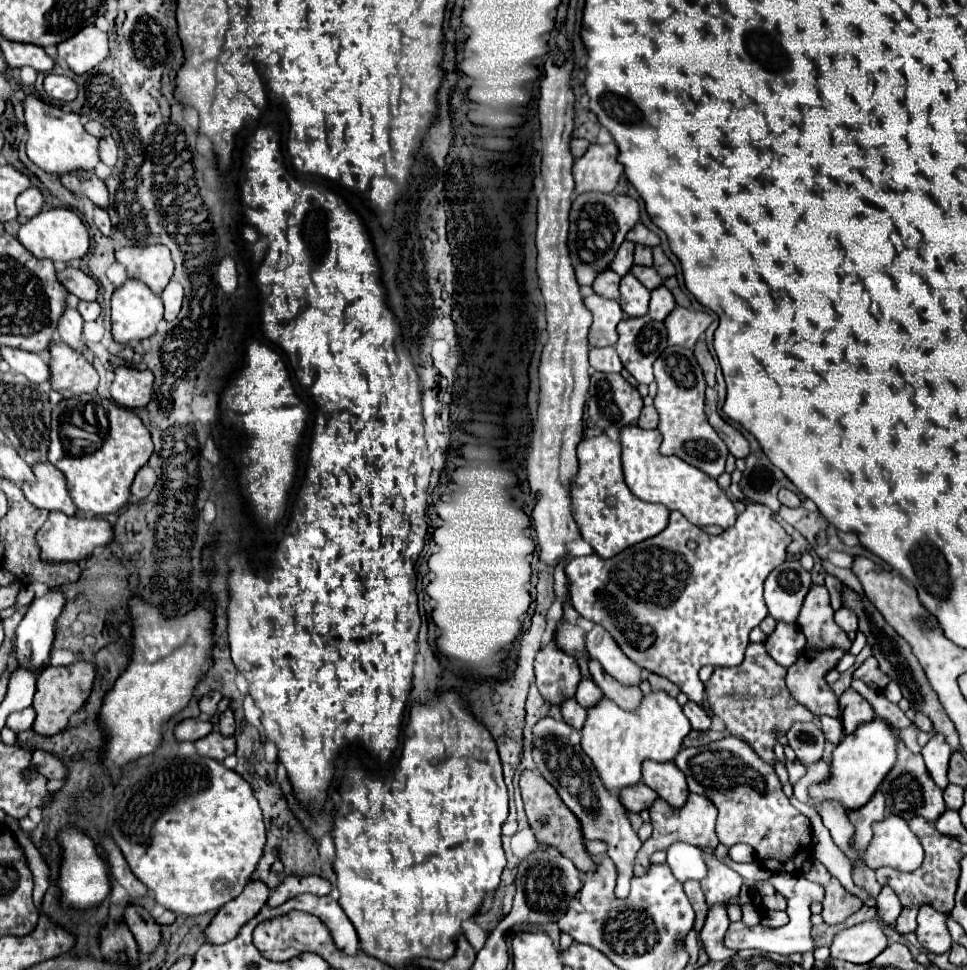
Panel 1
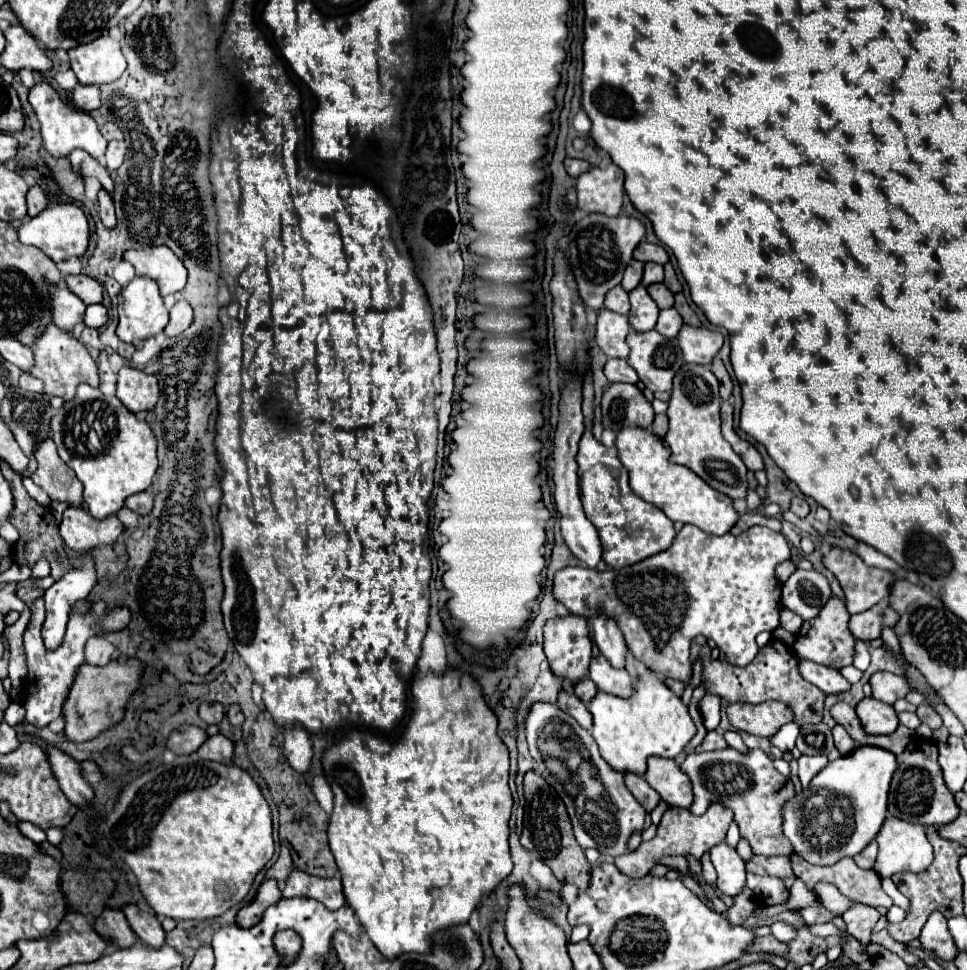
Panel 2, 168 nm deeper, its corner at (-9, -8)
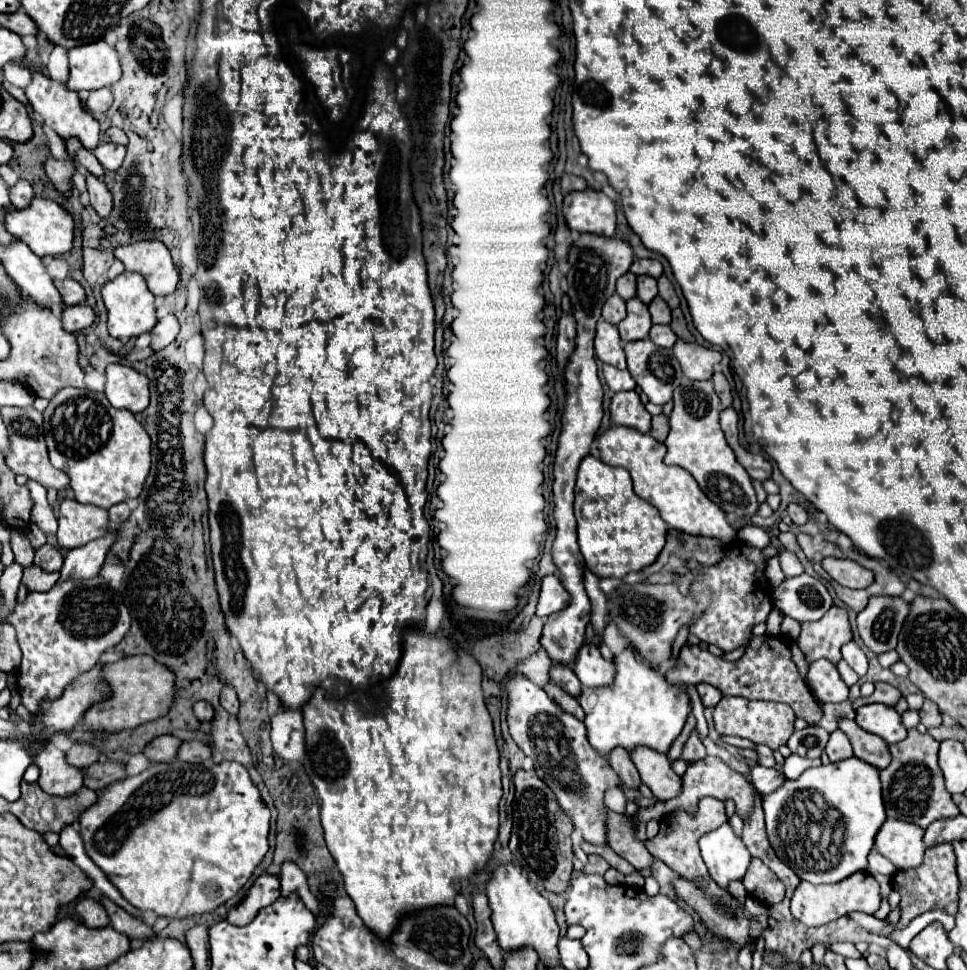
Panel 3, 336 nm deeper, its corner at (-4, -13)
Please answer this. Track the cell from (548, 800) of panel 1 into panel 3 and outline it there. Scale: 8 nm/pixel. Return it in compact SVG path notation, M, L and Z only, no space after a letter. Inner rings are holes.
M518 769L514 775L514 785L516 785L516 797L514 797L514 815L512 815L512 837L510 837L510 851L522 865L522 869L528 873L530 881L542 883L546 891L552 893L564 893L574 867L572 867L572 821L564 815L560 809L554 793L550 787L536 777L534 771L524 771Z

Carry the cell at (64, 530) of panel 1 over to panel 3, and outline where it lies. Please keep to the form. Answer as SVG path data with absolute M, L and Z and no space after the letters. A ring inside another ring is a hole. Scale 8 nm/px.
M62 499L58 513L58 545L64 549L82 547L108 531L108 511L100 507L84 507L74 499Z

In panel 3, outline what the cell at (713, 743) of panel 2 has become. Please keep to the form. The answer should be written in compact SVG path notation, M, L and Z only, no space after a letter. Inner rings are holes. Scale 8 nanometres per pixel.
M692 731L686 745L684 745L684 751L682 751L682 759L684 761L698 761L698 759L704 759L706 757L706 749L698 737L698 731Z

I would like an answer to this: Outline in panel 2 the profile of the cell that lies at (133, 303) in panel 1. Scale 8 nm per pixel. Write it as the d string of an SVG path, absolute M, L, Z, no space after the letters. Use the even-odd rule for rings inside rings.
M135 276L129 286L119 294L119 326L117 336L121 342L133 344L147 340L165 330L169 310L163 304L155 280Z

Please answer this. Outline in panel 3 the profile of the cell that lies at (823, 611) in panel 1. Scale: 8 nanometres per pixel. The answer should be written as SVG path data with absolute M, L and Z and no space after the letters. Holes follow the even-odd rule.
M832 605L822 619L808 621L802 625L796 643L802 649L808 663L820 657L838 663L842 659L840 647L850 639L852 639L852 627L846 609Z

